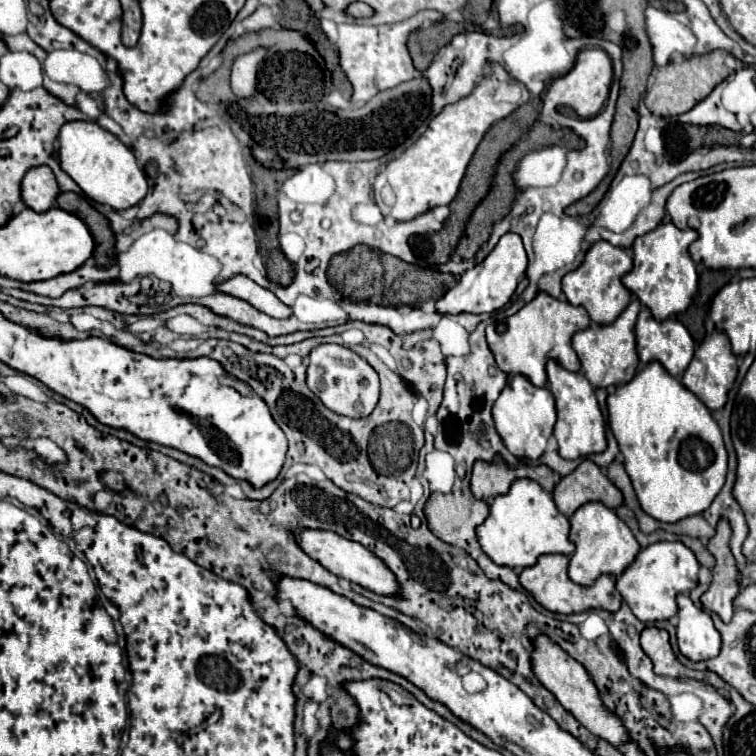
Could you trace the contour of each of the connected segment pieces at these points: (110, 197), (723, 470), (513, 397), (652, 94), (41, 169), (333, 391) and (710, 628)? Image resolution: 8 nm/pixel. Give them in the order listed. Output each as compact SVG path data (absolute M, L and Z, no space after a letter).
M71 121L59 133L59 161L61 169L97 203L111 205L117 211L137 205L147 195L147 181L137 167L133 149L129 149L117 135L99 127L93 121Z
M657 361L645 365L629 383L619 385L607 397L609 427L625 457L625 471L633 481L641 509L663 523L675 523L691 515L703 513L721 491L727 475L727 451L723 445L721 429L711 417L711 411L671 377Z
M515 375L507 383L507 387L501 391L499 399L493 405L493 421L499 437L503 439L503 445L517 457L517 459L531 459L537 461L555 427L555 401L549 389L535 387L527 377Z
M711 51L701 57L691 57L681 63L669 63L665 67L659 67L655 83L647 89L645 105L651 113L661 115L661 117L687 113L695 103L705 99L715 89L715 85L719 85L733 71L737 71L737 67L739 67L739 61L733 59L727 51Z
M39 165L27 171L21 183L21 199L33 211L49 211L55 207L59 195L59 183L47 165Z
M335 343L317 345L311 351L307 367L307 387L321 399L327 409L345 417L367 417L379 401L379 377L375 369L355 351Z
M687 593L677 597L679 625L677 643L679 651L691 661L707 661L719 655L721 635L713 625L713 619L699 607L693 605Z

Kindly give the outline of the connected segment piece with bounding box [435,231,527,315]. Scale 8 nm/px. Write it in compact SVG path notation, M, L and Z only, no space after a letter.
M509 231L499 239L499 243L485 257L485 261L479 263L475 269L465 271L455 283L455 287L449 289L445 297L441 297L435 303L435 307L439 313L453 313L453 315L455 313L491 313L503 307L511 299L525 271L527 271L527 255L523 251L523 241L519 239L519 235Z

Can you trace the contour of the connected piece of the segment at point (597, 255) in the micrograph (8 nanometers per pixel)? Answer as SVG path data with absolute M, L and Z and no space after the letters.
M597 241L585 253L583 263L563 277L563 293L571 305L585 307L595 323L599 325L613 323L621 315L621 311L629 305L631 299L631 293L621 283L621 277L631 267L633 267L631 255L625 249L615 247L607 241Z

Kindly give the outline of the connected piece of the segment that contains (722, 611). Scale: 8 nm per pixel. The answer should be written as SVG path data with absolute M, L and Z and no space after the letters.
M719 519L717 533L707 543L707 549L717 559L713 567L713 581L701 597L703 607L717 613L725 623L729 623L733 617L733 611L735 611L733 599L741 589L737 581L737 575L739 575L737 563L729 549L729 539L731 539L731 525L727 523L727 519Z

